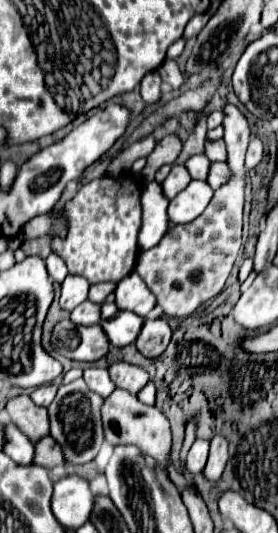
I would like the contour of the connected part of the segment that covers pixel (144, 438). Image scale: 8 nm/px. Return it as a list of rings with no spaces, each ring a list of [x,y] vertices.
[[[115,389],[105,399],[101,415],[103,415],[105,439],[111,445],[133,443],[143,451],[143,455],[155,457],[159,461],[159,465],[163,469],[167,469],[167,457],[169,457],[169,451],[171,451],[171,429],[169,429],[169,421],[165,419],[165,415],[157,407],[141,403],[135,395],[125,393],[125,389]]]

